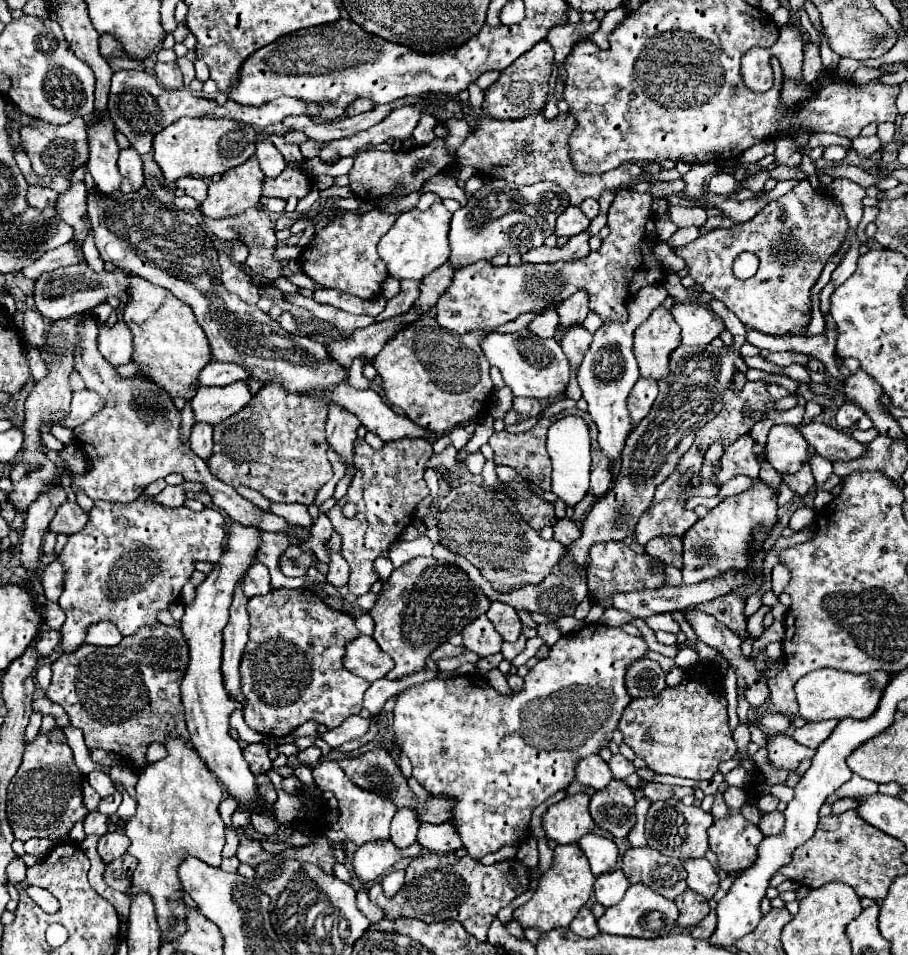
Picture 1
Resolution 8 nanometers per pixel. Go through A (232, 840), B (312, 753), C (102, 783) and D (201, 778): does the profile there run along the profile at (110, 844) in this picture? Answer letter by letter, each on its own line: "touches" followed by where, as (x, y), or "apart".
A: apart
B: apart
C: apart
D: touches (129, 840)

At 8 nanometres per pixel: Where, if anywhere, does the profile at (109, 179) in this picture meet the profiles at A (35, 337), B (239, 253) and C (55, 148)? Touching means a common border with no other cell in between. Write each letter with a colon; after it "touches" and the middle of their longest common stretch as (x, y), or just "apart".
A: apart
B: apart
C: touches (88, 146)

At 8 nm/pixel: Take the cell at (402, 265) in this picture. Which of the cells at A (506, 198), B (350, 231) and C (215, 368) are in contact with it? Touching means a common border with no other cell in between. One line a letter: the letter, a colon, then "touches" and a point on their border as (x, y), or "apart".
A: touches (447, 238)
B: touches (377, 245)
C: apart

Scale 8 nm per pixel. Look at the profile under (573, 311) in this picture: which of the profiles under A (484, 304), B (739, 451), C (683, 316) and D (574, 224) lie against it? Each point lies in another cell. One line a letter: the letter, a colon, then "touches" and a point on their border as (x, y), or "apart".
A: touches (575, 292)
B: apart
C: apart
D: apart

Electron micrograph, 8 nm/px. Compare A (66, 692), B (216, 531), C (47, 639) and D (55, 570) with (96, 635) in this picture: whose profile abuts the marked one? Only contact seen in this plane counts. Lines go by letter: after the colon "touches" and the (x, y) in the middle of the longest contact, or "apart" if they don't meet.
A: touches (104, 646)
B: touches (104, 621)
C: apart
D: apart

